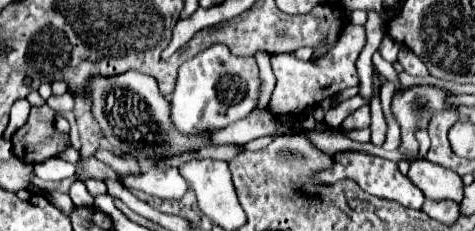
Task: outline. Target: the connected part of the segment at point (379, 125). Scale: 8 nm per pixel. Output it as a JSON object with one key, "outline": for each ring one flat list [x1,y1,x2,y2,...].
{"outline":[[377,70,373,72,373,84,374,92,373,97,369,103,371,111,371,143,375,146,382,146,386,139,387,124,382,112,382,107,379,99,379,88,381,86,381,80,379,80,379,74]]}

